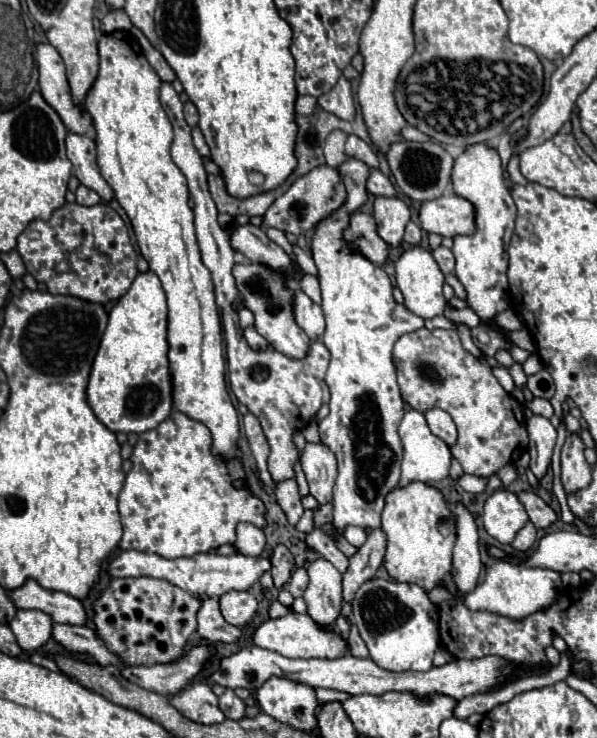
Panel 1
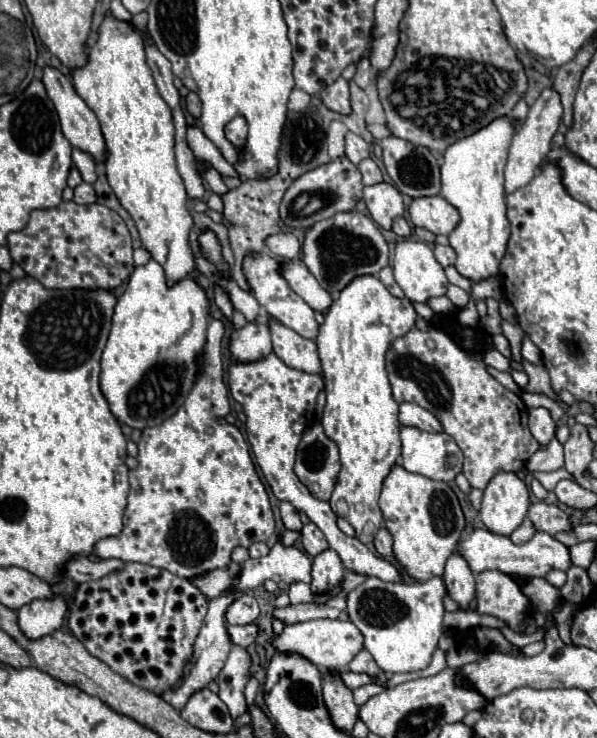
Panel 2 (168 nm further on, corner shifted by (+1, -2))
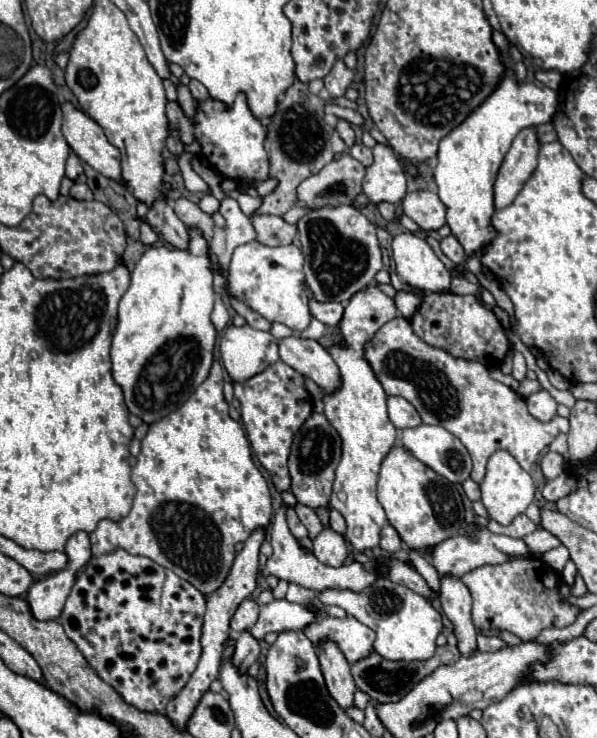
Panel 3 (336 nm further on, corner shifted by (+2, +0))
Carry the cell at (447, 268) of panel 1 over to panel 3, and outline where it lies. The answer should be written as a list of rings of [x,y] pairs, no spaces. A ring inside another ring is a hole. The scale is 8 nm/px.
[[[454,236],[442,238],[442,240],[440,240],[440,246],[442,246],[442,252],[444,252],[454,264],[464,264],[464,262],[466,262],[464,248],[460,246],[460,242],[458,242]]]

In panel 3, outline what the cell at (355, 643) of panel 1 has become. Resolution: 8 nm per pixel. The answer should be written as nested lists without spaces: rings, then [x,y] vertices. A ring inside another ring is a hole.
[[[448,644],[446,646],[438,646],[436,654],[430,660],[422,660],[422,662],[392,662],[392,660],[380,658],[380,654],[372,652],[370,656],[366,656],[366,658],[358,660],[356,664],[352,664],[352,676],[354,676],[356,688],[362,690],[362,692],[366,692],[372,702],[376,702],[376,704],[388,704],[388,702],[398,702],[400,698],[404,698],[404,694],[408,694],[408,690],[412,690],[412,686],[416,686],[416,682],[424,680],[438,666],[452,664],[458,658],[460,658],[458,648],[456,646],[448,646]]]

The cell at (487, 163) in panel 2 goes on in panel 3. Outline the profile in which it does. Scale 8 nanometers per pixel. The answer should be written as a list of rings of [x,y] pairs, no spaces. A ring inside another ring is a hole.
[[[492,30],[492,42],[506,66],[500,86],[496,86],[496,90],[460,126],[456,126],[456,130],[440,140],[438,164],[434,168],[438,196],[446,206],[446,222],[466,254],[478,254],[496,234],[490,218],[494,214],[494,180],[504,160],[502,148],[508,150],[520,130],[550,122],[558,106],[558,94],[554,90],[516,80],[512,72],[510,44],[500,30]]]

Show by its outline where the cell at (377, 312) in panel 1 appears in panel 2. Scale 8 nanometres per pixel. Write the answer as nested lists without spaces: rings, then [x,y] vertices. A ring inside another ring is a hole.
[[[357,276],[357,280],[351,280],[339,294],[337,300],[331,302],[329,310],[325,312],[325,322],[319,328],[317,336],[317,348],[319,358],[323,366],[323,378],[325,378],[325,392],[327,392],[327,404],[323,410],[323,428],[325,434],[337,444],[341,454],[341,472],[331,496],[331,508],[337,516],[345,518],[357,532],[357,538],[363,544],[371,544],[381,522],[383,514],[379,510],[379,494],[383,480],[389,476],[391,468],[397,464],[397,458],[401,456],[401,440],[399,440],[399,404],[393,400],[391,384],[385,370],[385,352],[389,350],[391,342],[403,334],[407,334],[415,326],[417,312],[413,304],[403,298],[395,298],[389,294],[389,290],[383,286],[383,282],[377,276]],[[373,526],[373,532],[367,532],[365,528]]]

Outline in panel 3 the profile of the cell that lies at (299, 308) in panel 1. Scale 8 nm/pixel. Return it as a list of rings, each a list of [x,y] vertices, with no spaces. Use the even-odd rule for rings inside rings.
[[[258,240],[242,244],[232,254],[226,290],[230,296],[264,316],[268,322],[282,322],[294,332],[302,332],[312,320],[308,308],[308,292],[304,288],[302,264],[302,250],[296,244],[266,246]]]

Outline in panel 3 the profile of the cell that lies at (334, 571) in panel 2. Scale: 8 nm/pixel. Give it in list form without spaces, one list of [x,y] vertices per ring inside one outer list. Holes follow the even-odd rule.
[[[324,528],[314,540],[312,540],[314,548],[312,548],[312,554],[322,562],[322,564],[328,564],[328,566],[342,566],[346,556],[350,554],[350,548],[348,548],[348,542],[342,534],[334,532],[332,528]]]

